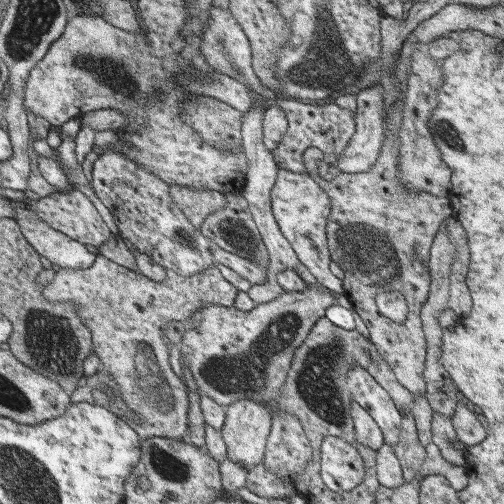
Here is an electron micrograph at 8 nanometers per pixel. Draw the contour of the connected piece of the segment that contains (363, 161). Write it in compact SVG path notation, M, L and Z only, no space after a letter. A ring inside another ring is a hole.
M377 83L372 88L360 90L355 96L356 112L354 113L355 133L345 149L345 152L339 157L338 162L334 166L340 168L341 172L357 173L369 170L380 156L380 151L383 150L385 135L388 134L385 129L383 113L383 101L381 100L381 86Z

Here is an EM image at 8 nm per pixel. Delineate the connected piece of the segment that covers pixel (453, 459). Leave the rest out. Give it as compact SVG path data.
M432 413L430 429L432 443L437 446L440 455L452 465L463 467L463 452L452 445L452 442L457 440L457 438L450 417L441 413Z

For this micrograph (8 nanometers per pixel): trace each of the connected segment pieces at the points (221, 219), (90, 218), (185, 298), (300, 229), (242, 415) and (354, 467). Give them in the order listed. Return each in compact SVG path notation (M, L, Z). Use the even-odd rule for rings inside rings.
M229 193L227 196L229 204L215 214L209 215L200 229L201 232L226 251L239 257L248 257L249 260L261 260L269 268L271 255L254 219L250 204L240 193Z
M76 190L53 193L37 202L28 203L28 207L57 230L68 234L83 244L91 244L91 246L95 247L103 246L109 240L109 236L111 236L111 230L103 222L99 210L95 208L95 203L91 202L85 194L80 194Z
M98 255L96 263L85 270L72 268L57 268L55 278L51 284L44 285L41 293L43 298L49 303L74 303L83 304L89 310L85 312L85 308L81 308L81 316L91 316L91 308L99 308L103 316L111 318L111 322L97 322L95 320L91 324L91 318L81 318L87 322L91 338L93 338L93 350L101 360L101 367L97 369L97 373L108 373L113 376L113 380L117 381L120 386L120 395L128 402L130 412L136 413L140 420L125 419L137 432L141 438L147 440L151 437L163 437L170 439L183 438L185 434L190 432L189 413L192 411L192 400L189 398L191 391L189 385L181 380L185 380L185 375L177 372L177 368L173 368L173 360L169 360L169 356L173 356L173 352L169 349L169 336L165 336L165 326L173 320L181 322L186 318L191 318L194 314L208 306L208 304L219 304L225 307L233 307L236 298L240 293L239 289L229 282L225 275L216 267L209 267L193 274L193 276L183 276L174 270L166 270L166 278L161 282L154 282L143 274L124 268L109 260L106 256Z
M280 169L278 172L276 186L272 193L272 209L279 230L291 242L291 248L295 250L297 258L309 268L309 272L317 278L321 286L329 288L331 292L345 295L347 293L343 288L343 279L335 277L329 268L331 254L327 244L327 222L332 213L332 204L332 198L310 173L301 174L289 169Z
M244 398L230 404L227 411L226 423L222 435L228 446L228 458L241 463L249 469L262 464L267 450L267 438L271 434L271 405L261 404Z
M328 436L322 444L324 484L333 491L353 490L364 475L364 459L354 444L338 436Z

